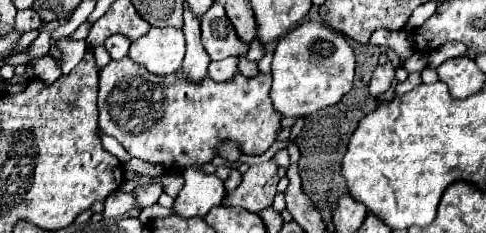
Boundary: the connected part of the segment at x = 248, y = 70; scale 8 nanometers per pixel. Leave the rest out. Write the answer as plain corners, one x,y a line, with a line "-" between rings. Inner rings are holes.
243,54
243,56
239,56
237,70
239,70
239,74
243,74
243,76
247,76
247,78
253,78
253,76
257,76
257,74
259,74
257,62
251,62
251,60
247,60
247,56
245,56
245,54

